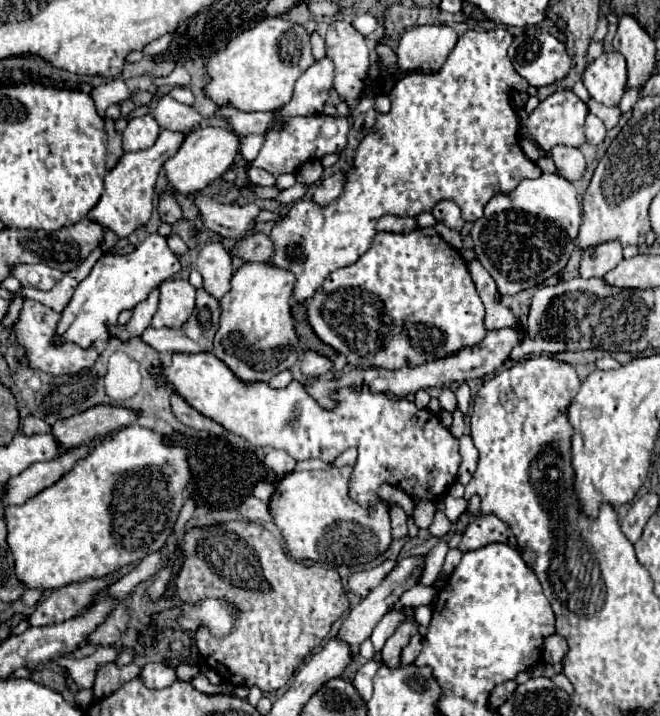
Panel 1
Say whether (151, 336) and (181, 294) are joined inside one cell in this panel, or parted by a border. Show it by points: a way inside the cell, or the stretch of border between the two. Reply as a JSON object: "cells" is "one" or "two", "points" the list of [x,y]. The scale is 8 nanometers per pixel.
{"cells":"two","points":[[151,325],[157,329],[165,327],[181,328],[190,319],[190,316],[192,316],[192,314],[194,313],[196,290]]}

